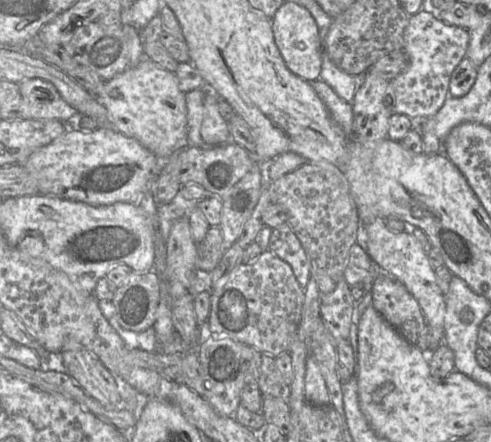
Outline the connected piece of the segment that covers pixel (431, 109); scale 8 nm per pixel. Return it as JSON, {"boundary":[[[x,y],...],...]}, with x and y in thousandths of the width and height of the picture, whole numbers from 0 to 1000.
{"boundary":[[[857,20],[833,38],[823,72],[823,118],[833,133],[829,156],[800,181],[784,215],[784,238],[798,258],[823,258],[839,274],[882,267],[914,217],[916,176],[949,129],[957,79],[953,68],[906,52]]]}

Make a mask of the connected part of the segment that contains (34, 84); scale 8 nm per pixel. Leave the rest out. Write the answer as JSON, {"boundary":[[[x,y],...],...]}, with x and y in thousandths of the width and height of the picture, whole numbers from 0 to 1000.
{"boundary":[[[65,176],[37,188],[45,269],[134,274],[159,253],[136,235],[98,183]]]}

